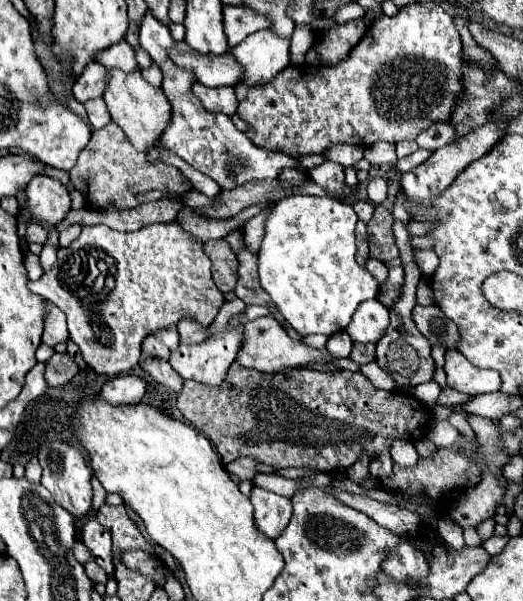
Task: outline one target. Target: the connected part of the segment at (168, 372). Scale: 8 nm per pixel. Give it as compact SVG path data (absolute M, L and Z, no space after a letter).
M146 359L146 361L142 361L140 365L142 365L142 369L144 369L146 373L150 373L150 377L152 377L154 381L158 381L160 385L172 389L174 393L180 393L180 391L182 391L184 379L170 367L168 361L162 361L162 359Z

